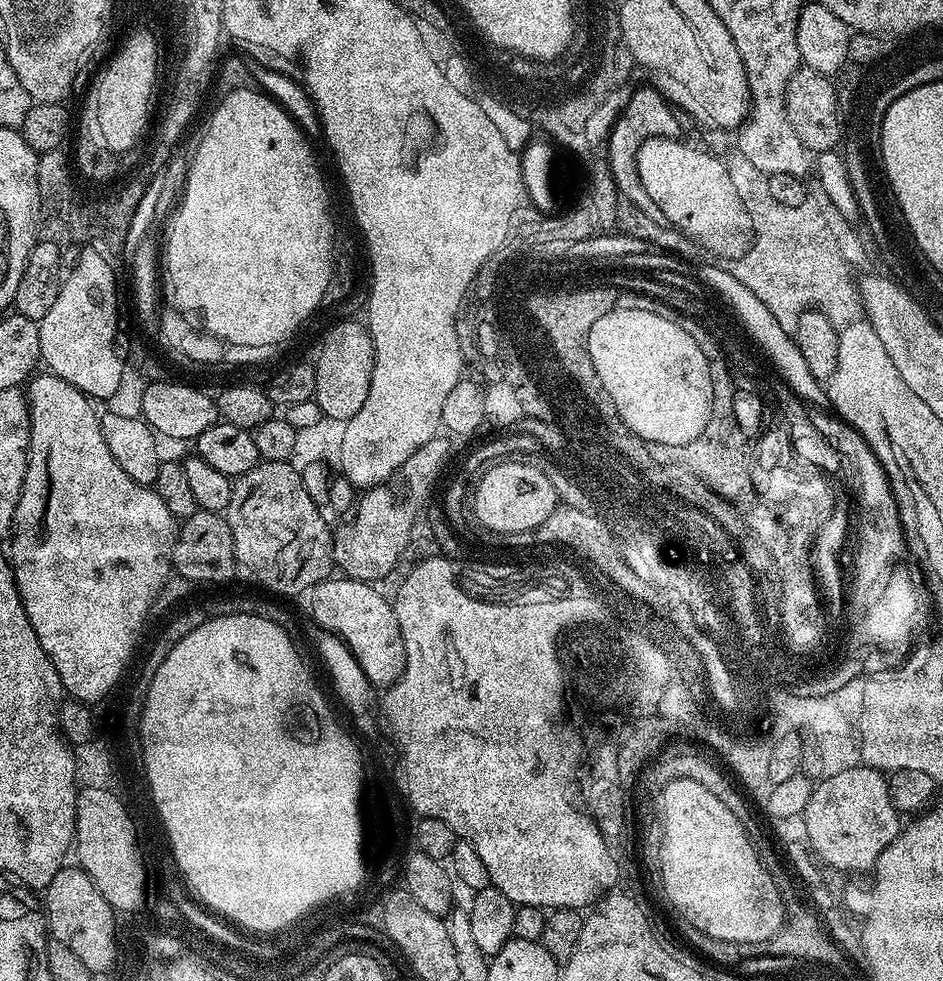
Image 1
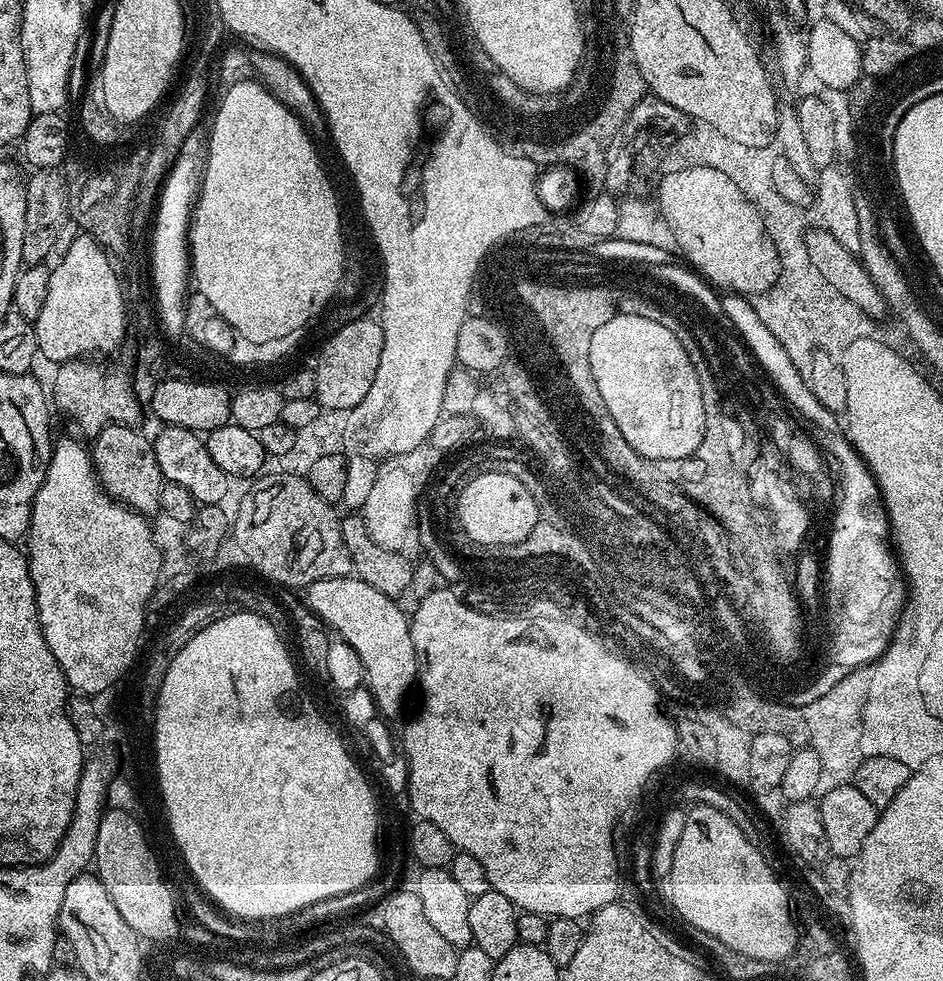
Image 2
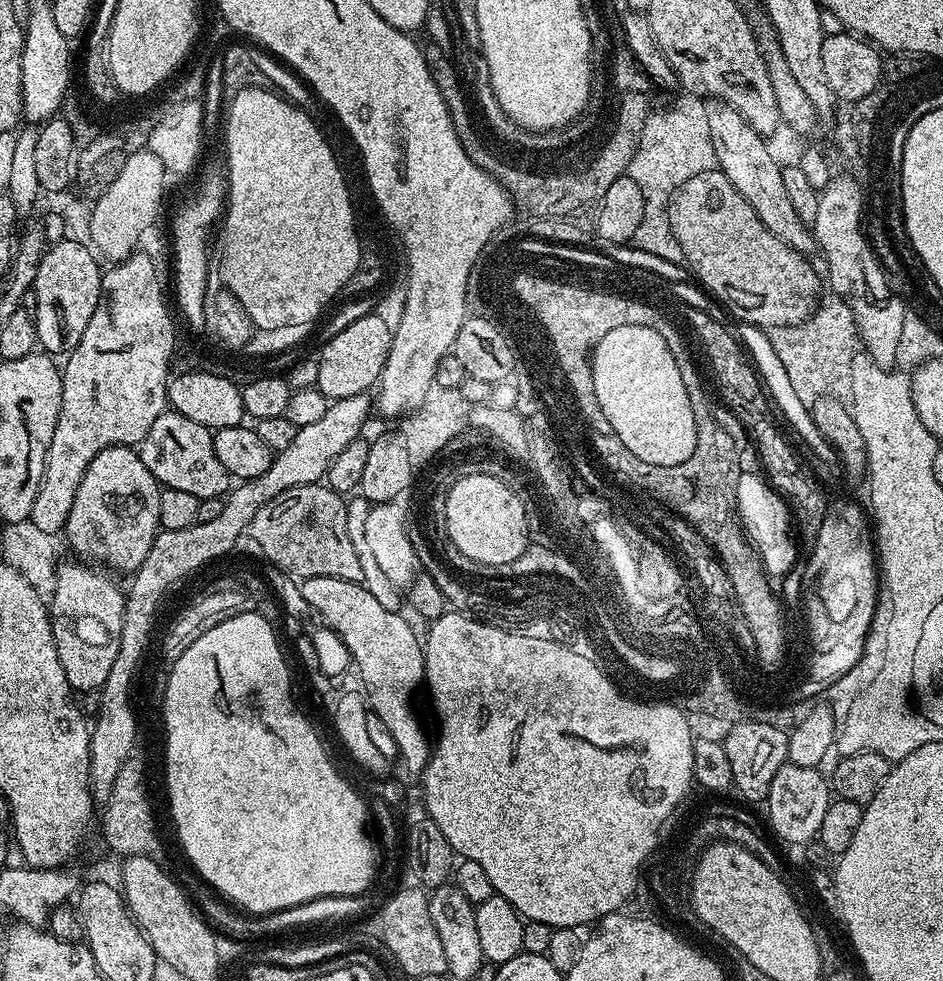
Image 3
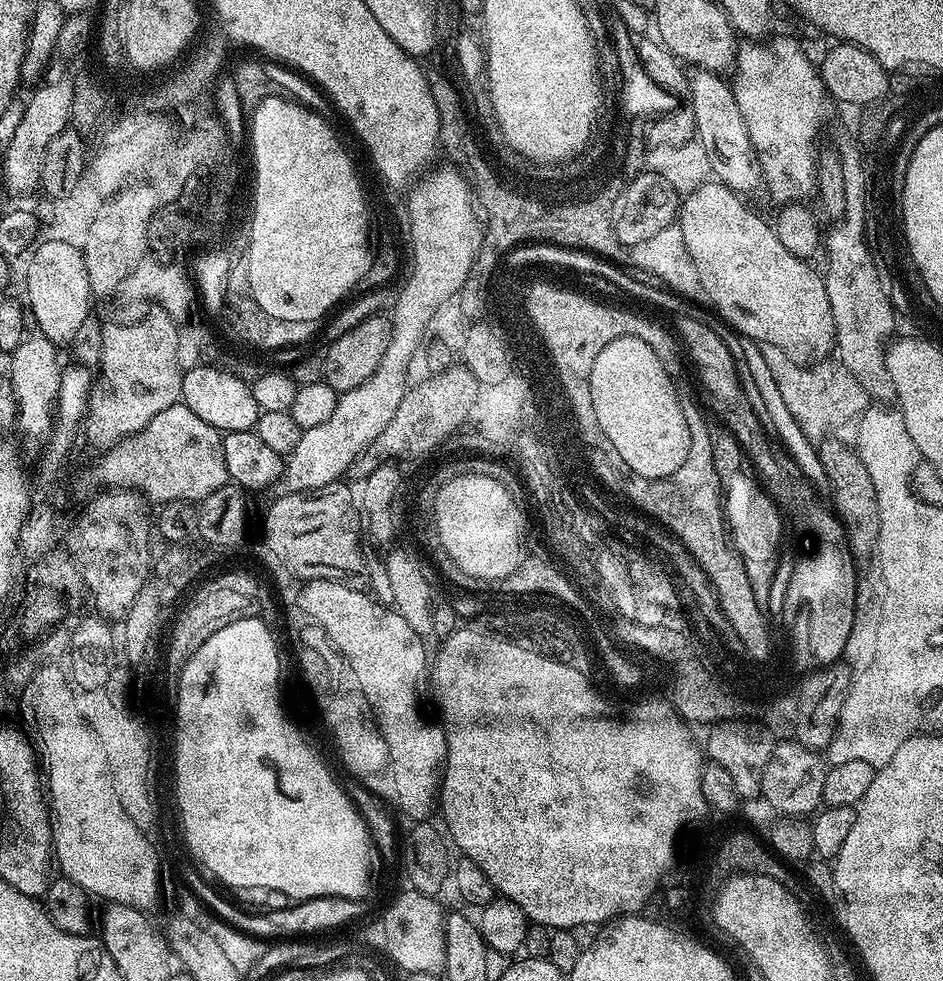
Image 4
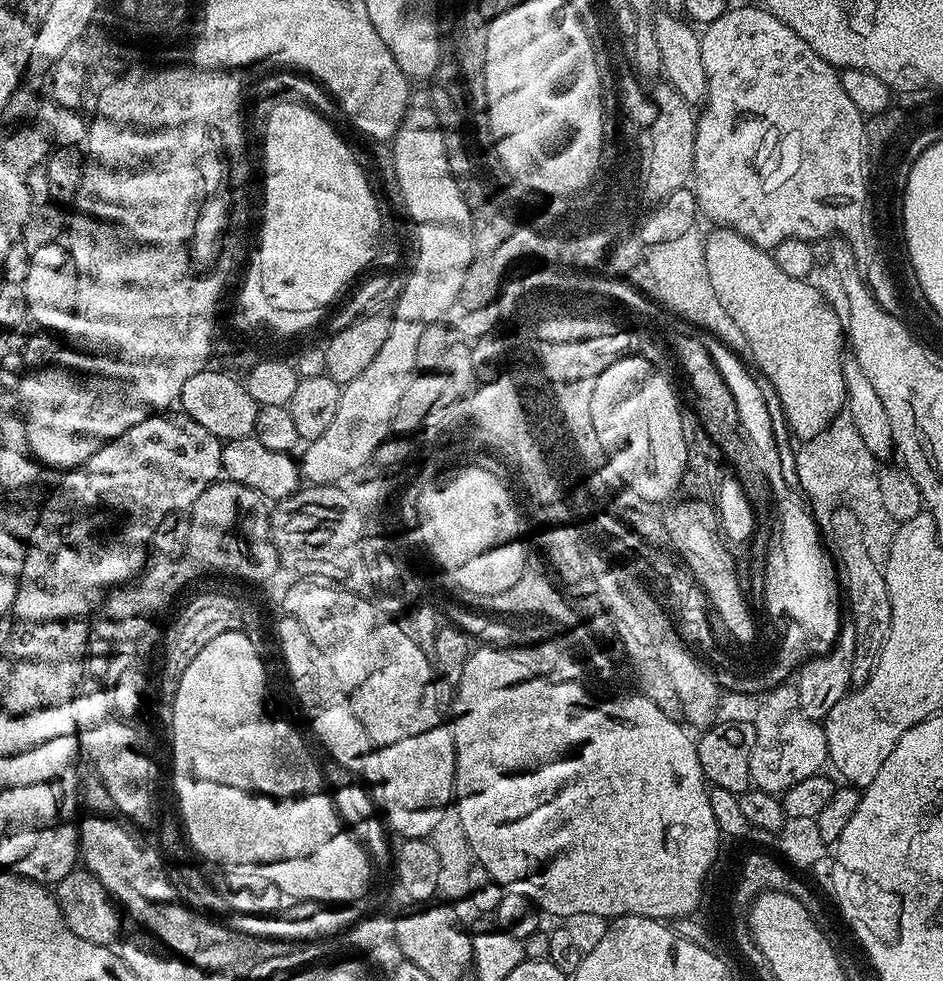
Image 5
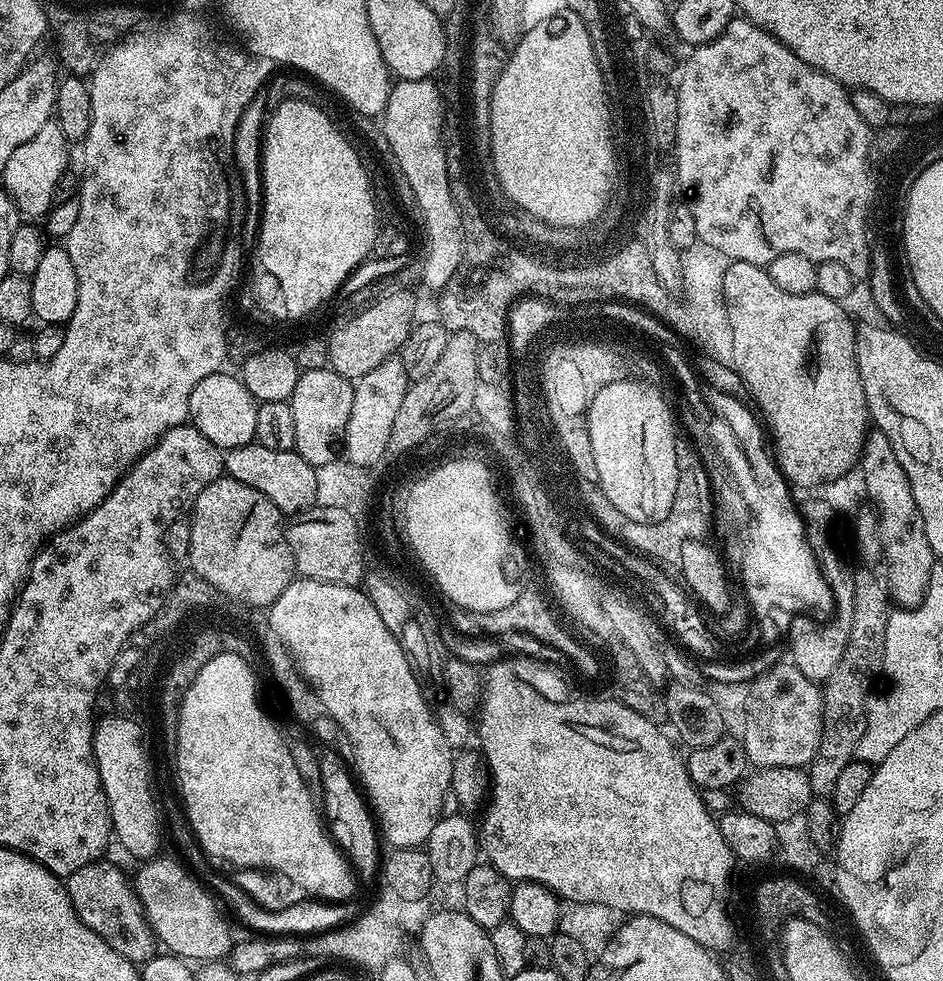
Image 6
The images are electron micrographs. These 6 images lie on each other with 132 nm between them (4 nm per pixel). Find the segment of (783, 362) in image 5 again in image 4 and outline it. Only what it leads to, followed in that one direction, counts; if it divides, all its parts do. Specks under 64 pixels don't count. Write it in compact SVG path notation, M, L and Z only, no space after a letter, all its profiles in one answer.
M707 182L686 198L685 206L678 215L678 227L690 258L694 258L698 278L702 278L707 303L712 303L717 309L712 308L724 323L731 325L741 337L765 345L773 344L797 365L811 366L827 361L836 346L836 327L834 314L830 310L830 298L826 298L823 275L819 271L816 273L809 261L794 258L794 254L790 254L790 250L778 242L775 227L769 221L767 224L758 213L751 212L740 200L743 199L725 184Z

